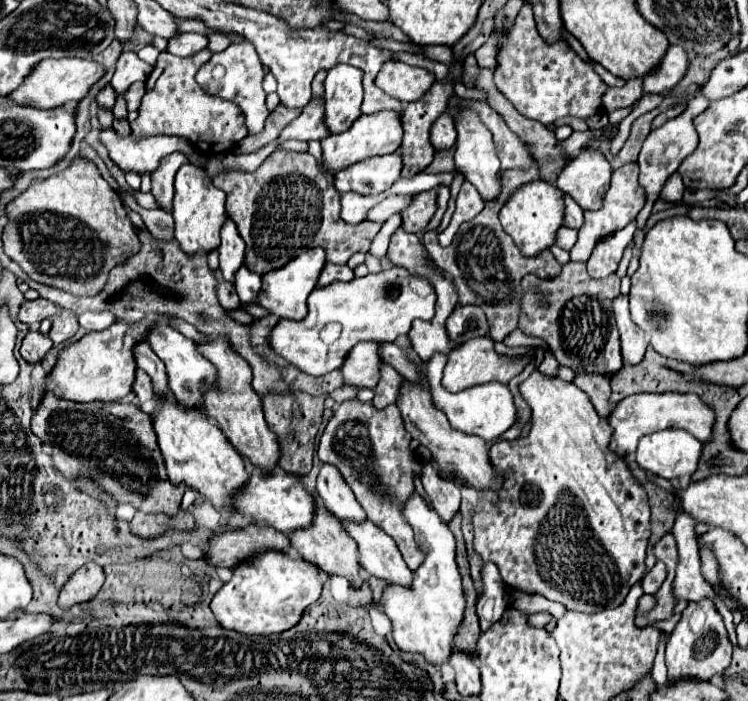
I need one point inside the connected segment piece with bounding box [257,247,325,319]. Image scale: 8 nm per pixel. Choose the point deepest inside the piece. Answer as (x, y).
(286, 290)

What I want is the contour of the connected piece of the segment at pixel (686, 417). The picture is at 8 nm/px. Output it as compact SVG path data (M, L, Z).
M693 393L629 395L611 411L607 421L615 431L611 449L617 451L619 455L635 453L641 437L655 433L655 431L663 431L663 429L685 429L693 437L697 437L701 443L705 443L705 441L709 441L709 437L713 437L713 409L709 409L709 405L705 405L705 401L701 401Z

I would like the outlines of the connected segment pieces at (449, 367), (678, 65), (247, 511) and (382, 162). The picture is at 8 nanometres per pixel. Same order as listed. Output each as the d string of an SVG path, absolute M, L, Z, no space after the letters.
M477 337L477 339L471 339L463 345L457 345L451 355L449 355L449 361L445 365L445 373L443 373L443 387L451 393L459 393L467 387L475 387L475 385L483 385L483 383L491 383L491 381L499 381L499 383L509 383L515 375L519 375L525 365L531 361L535 353L527 353L525 357L521 359L515 359L515 361L509 361L509 359L503 359L495 353L493 349L493 343L489 341L489 337Z
M671 45L661 65L643 79L643 95L657 95L673 89L687 73L689 57L681 45Z
M271 473L261 477L251 477L245 489L235 495L235 509L243 515L251 515L259 521L267 521L267 525L275 527L281 533L293 533L313 523L315 517L315 493L305 489L299 477L291 473Z
M395 151L391 155L383 155L383 157L371 157L371 159L365 159L357 165L351 165L351 167L339 171L335 175L335 187L339 193L353 191L359 195L377 195L377 193L387 191L401 177L401 169L403 169L403 161L401 161L399 151Z

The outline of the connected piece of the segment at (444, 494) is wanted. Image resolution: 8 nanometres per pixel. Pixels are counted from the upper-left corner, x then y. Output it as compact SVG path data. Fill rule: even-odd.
M431 463L423 465L423 487L431 497L433 509L439 513L441 521L445 525L449 525L449 517L453 517L453 513L457 513L459 503L461 503L461 491L453 481L443 481L439 479L439 475L435 473L435 469L431 467Z

